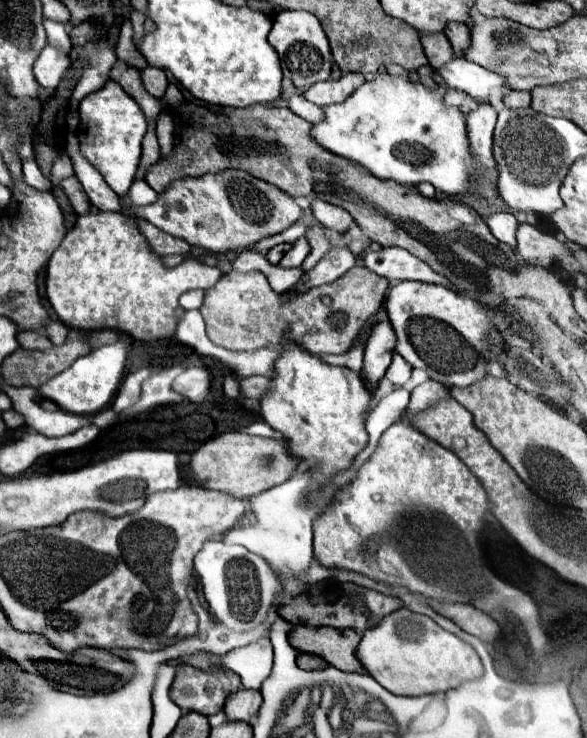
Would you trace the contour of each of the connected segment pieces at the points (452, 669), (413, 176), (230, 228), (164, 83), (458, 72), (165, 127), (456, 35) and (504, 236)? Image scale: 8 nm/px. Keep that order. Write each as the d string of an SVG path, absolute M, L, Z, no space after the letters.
M407 608L391 612L375 628L365 630L357 646L357 658L369 672L369 676L373 676L389 692L399 696L447 692L483 674L481 660L467 642L443 630L431 618L415 614Z
M381 72L373 80L359 86L345 102L323 106L325 118L313 124L311 138L321 148L359 164L363 170L379 180L393 180L397 184L415 188L423 182L429 182L435 186L435 190L447 196L465 196L467 192L471 192L471 182L475 182L477 158L469 148L465 116L459 108L451 108L443 102L445 94L445 86L429 88L421 82L411 82L409 78Z
M221 170L171 182L167 190L159 194L157 202L137 208L137 214L165 234L181 238L191 246L239 256L259 240L293 226L303 216L303 208L299 208L287 192L243 170Z
M147 66L143 72L141 72L141 78L143 78L143 84L147 88L147 92L155 98L161 98L169 86L169 80L165 76L163 70L159 68L153 68L153 66Z
M453 56L447 64L443 64L437 74L445 80L449 88L461 90L467 96L475 98L477 102L491 102L493 106L503 106L503 96L509 92L507 86L503 86L503 78L485 70L479 64L473 64L465 58Z
M161 112L157 118L157 138L159 138L159 146L161 146L161 156L167 156L167 152L171 152L171 144L173 144L173 122L167 112Z
M449 22L443 32L445 32L445 36L449 38L455 54L457 54L457 56L463 56L463 50L465 50L467 44L469 44L469 28L467 28L463 22Z
M501 212L501 214L491 214L487 218L487 226L491 228L493 236L505 244L511 244L511 248L515 248L515 228L517 228L517 220L513 214Z

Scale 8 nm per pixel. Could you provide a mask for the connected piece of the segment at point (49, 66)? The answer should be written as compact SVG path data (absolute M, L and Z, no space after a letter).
M45 46L33 64L33 76L43 88L57 88L69 64L69 56L63 56L59 50Z

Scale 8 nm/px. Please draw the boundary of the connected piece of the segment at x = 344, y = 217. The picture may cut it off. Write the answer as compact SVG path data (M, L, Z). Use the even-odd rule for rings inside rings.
M311 200L311 212L321 226L331 228L335 232L349 230L349 226L353 222L353 218L347 214L347 210L333 206L329 202L323 202L323 200Z

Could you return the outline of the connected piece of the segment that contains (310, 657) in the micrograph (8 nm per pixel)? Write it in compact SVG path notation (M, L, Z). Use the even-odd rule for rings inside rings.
M299 654L297 656L297 666L299 668L305 668L305 670L319 670L319 668L325 668L327 662L315 654Z

